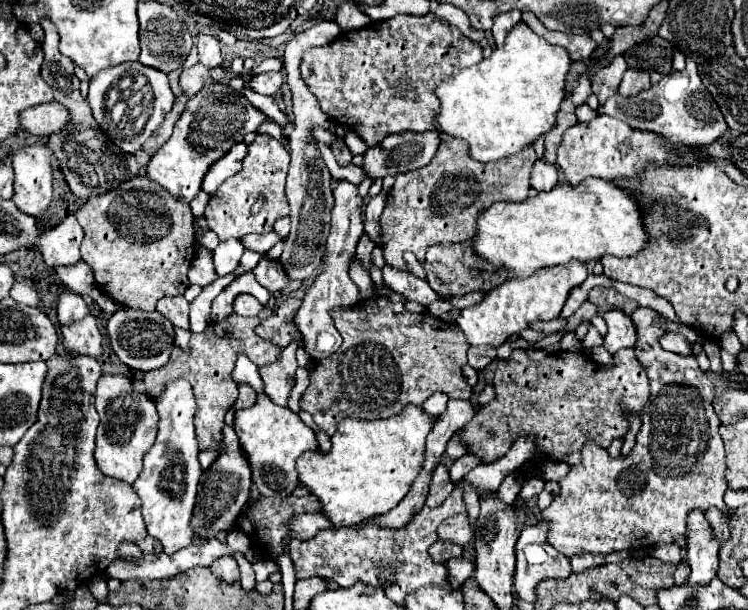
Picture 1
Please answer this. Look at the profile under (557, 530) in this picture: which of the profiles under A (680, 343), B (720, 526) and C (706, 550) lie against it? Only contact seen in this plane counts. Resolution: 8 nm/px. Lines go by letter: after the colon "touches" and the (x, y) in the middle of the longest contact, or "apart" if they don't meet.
A: touches (669, 350)
B: touches (717, 511)
C: touches (688, 515)

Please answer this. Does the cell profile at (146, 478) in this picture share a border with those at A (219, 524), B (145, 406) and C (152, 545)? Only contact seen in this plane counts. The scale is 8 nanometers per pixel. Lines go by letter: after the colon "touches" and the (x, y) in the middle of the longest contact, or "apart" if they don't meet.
A: touches (194, 507)
B: touches (153, 442)
C: touches (157, 540)

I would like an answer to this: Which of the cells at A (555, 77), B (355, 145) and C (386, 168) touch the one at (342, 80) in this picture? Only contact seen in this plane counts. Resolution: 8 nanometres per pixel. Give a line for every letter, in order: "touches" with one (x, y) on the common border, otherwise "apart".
A: touches (444, 80)
B: touches (359, 136)
C: touches (410, 130)

